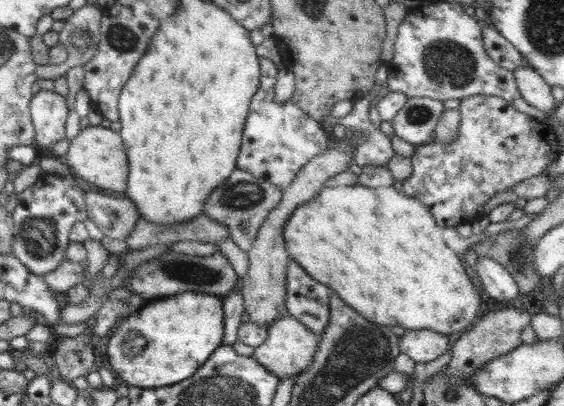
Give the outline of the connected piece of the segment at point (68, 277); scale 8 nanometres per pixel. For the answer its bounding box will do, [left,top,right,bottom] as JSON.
[42,260,87,298]

